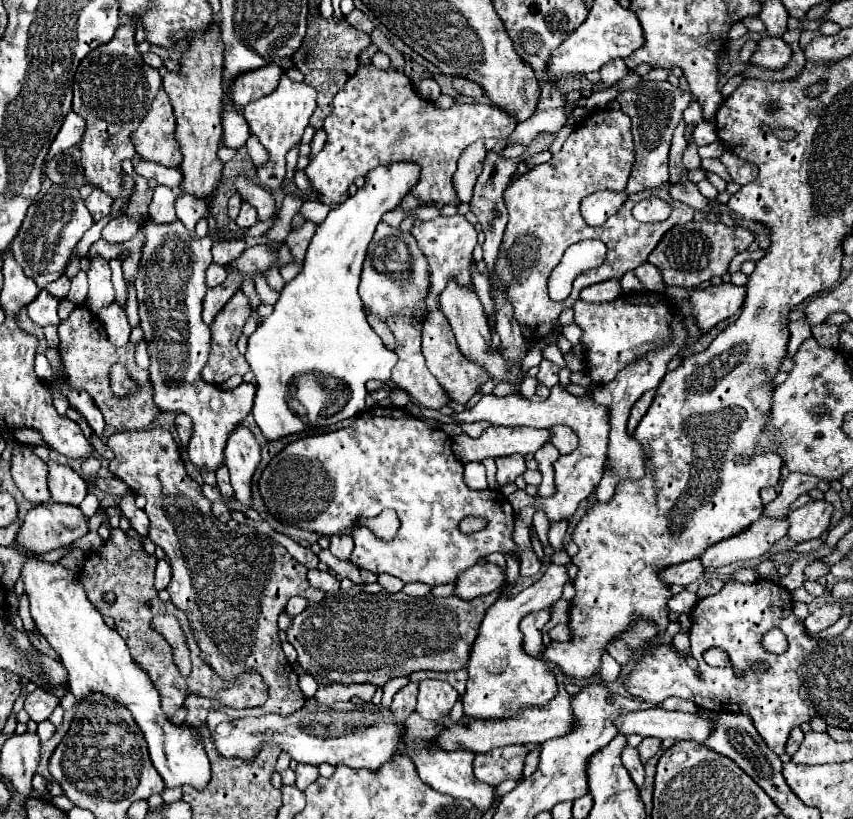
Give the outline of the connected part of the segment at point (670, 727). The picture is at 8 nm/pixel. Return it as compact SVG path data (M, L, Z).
M653 707L645 711L625 713L613 719L613 725L621 735L641 735L641 737L657 737L657 739L691 739L691 741L705 741L709 737L709 729L713 729L715 713L703 711L705 717L679 713L679 711L665 711L663 707Z

